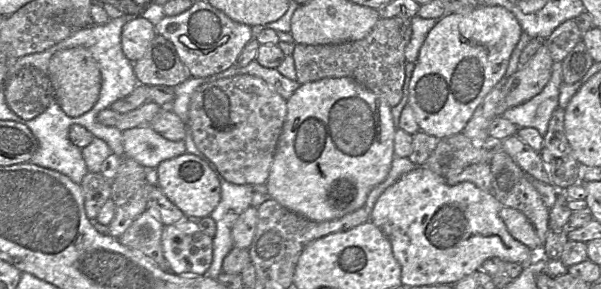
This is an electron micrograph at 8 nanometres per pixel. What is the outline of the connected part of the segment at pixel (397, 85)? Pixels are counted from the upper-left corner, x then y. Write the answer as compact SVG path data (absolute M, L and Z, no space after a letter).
M393 17L380 18L371 32L358 41L341 44L295 44L292 56L297 81L303 85L324 78L348 77L384 99L393 108L402 98L406 67L405 49L411 36L411 19Z

